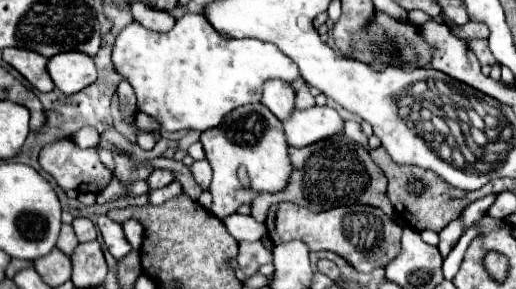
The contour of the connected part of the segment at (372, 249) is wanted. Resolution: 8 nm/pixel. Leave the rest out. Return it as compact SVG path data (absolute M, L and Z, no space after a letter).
M278 203L272 205L268 211L266 229L274 245L300 239L308 245L310 251L332 251L344 257L356 271L368 273L376 267L386 267L394 257L400 255L400 237L404 227L376 207L350 205L312 213L310 209L304 209L294 203Z

